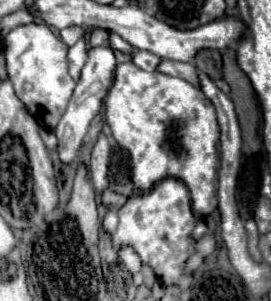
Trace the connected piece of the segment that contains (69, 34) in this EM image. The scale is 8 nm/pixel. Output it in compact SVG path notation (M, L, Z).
M73 25L73 27L61 29L59 37L63 43L67 43L71 47L71 45L75 45L75 41L79 41L79 37L83 37L83 31L87 31L87 29L83 29L83 25Z

